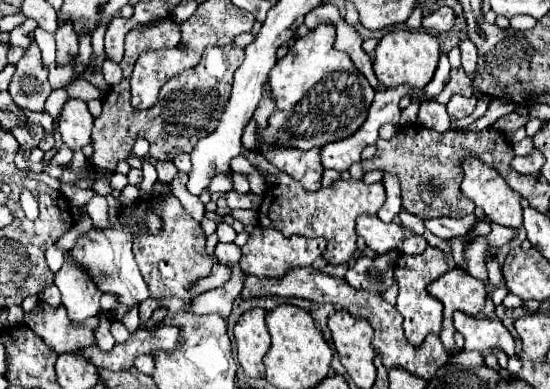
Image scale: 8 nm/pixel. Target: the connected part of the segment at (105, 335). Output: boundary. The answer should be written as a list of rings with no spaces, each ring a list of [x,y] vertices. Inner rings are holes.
[[[101,313],[101,315],[99,315],[99,327],[95,329],[95,341],[97,341],[97,345],[99,345],[101,349],[111,349],[111,347],[115,345],[113,335],[109,333],[109,325],[111,325],[109,315],[107,315],[107,313]]]

